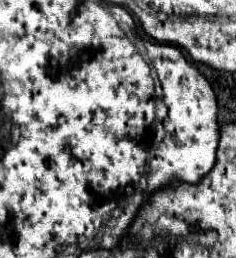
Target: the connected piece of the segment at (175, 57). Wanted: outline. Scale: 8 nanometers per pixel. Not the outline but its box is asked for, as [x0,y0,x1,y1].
[144,41,218,191]

